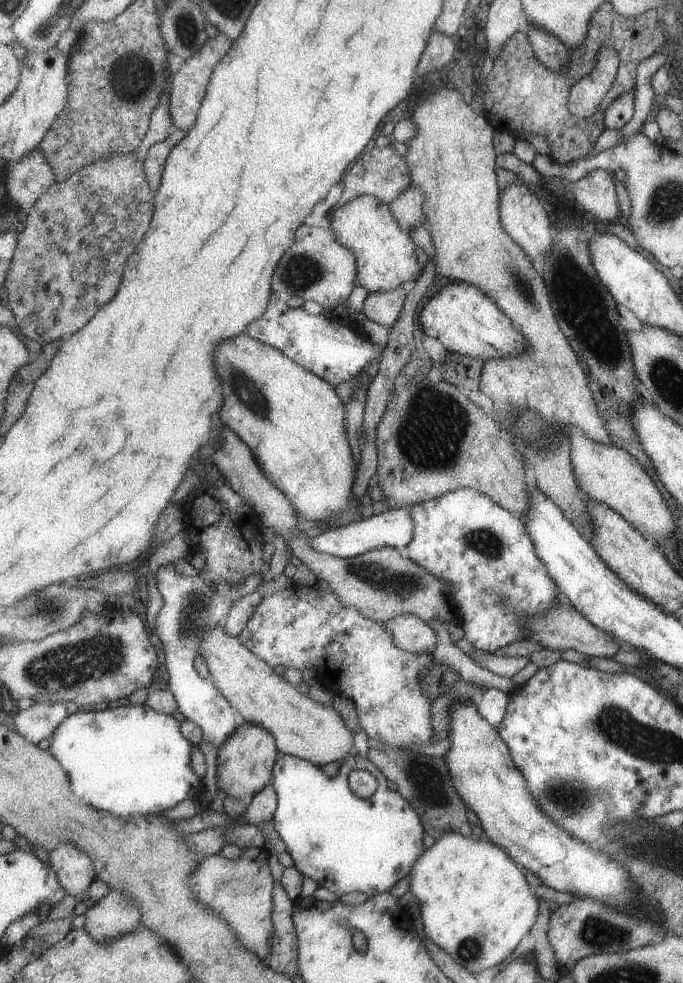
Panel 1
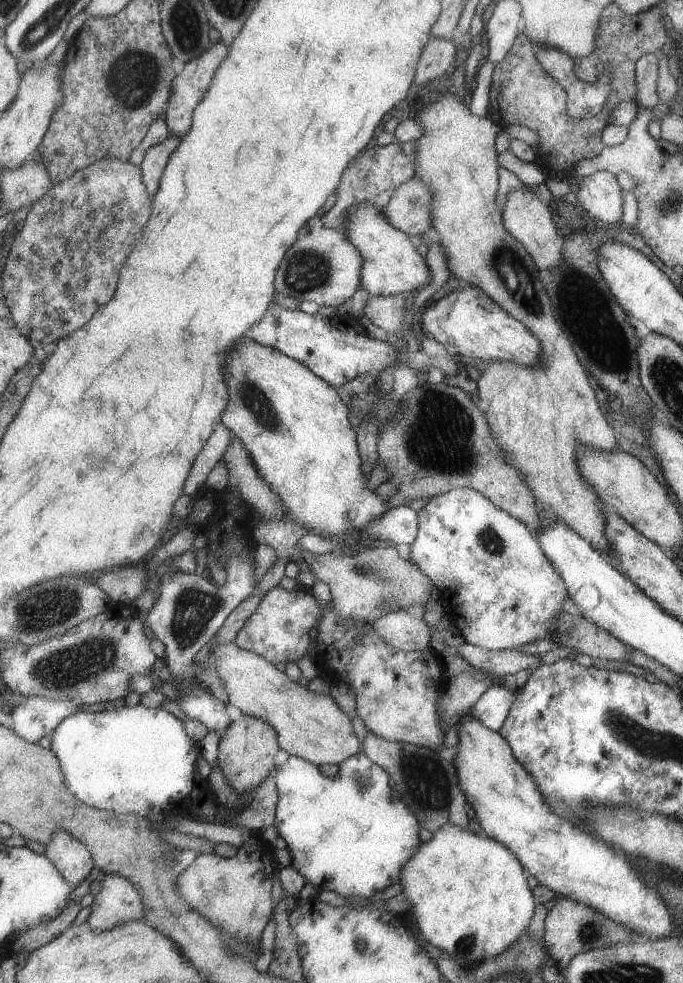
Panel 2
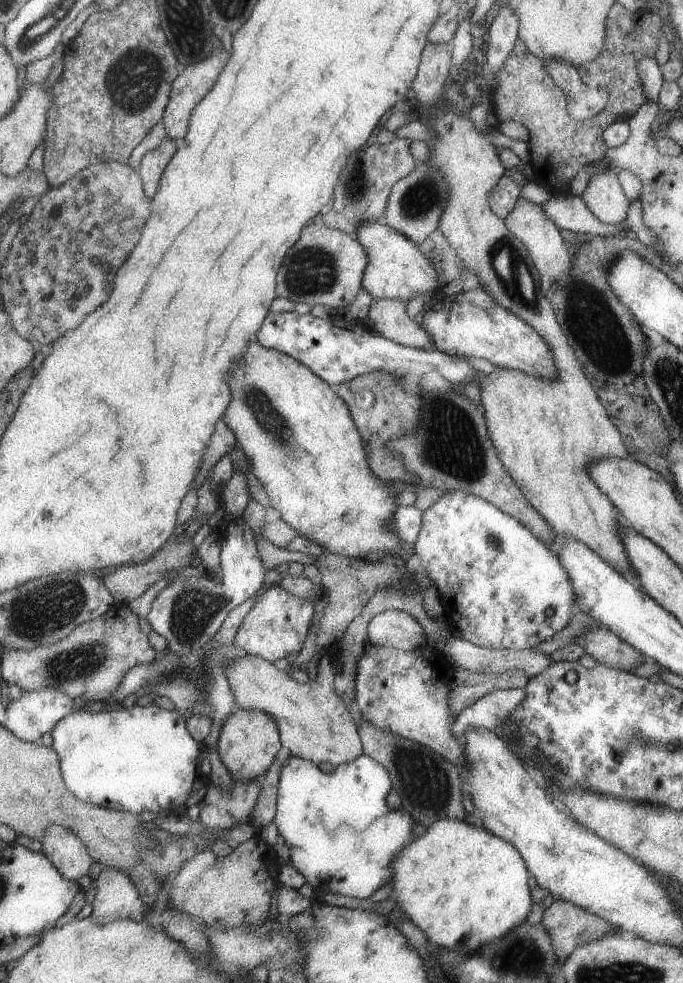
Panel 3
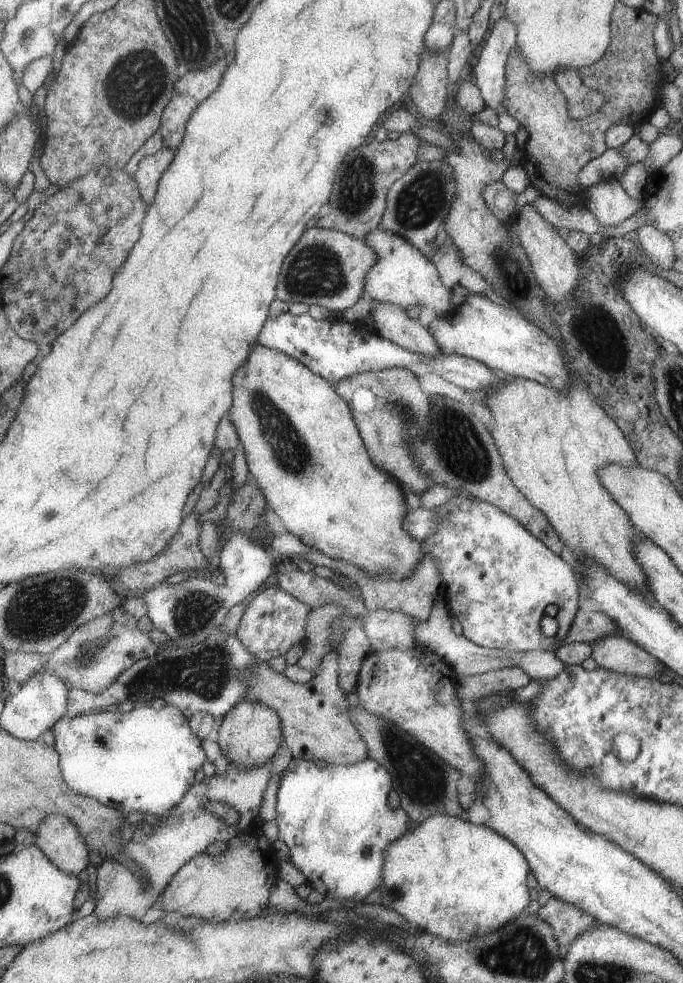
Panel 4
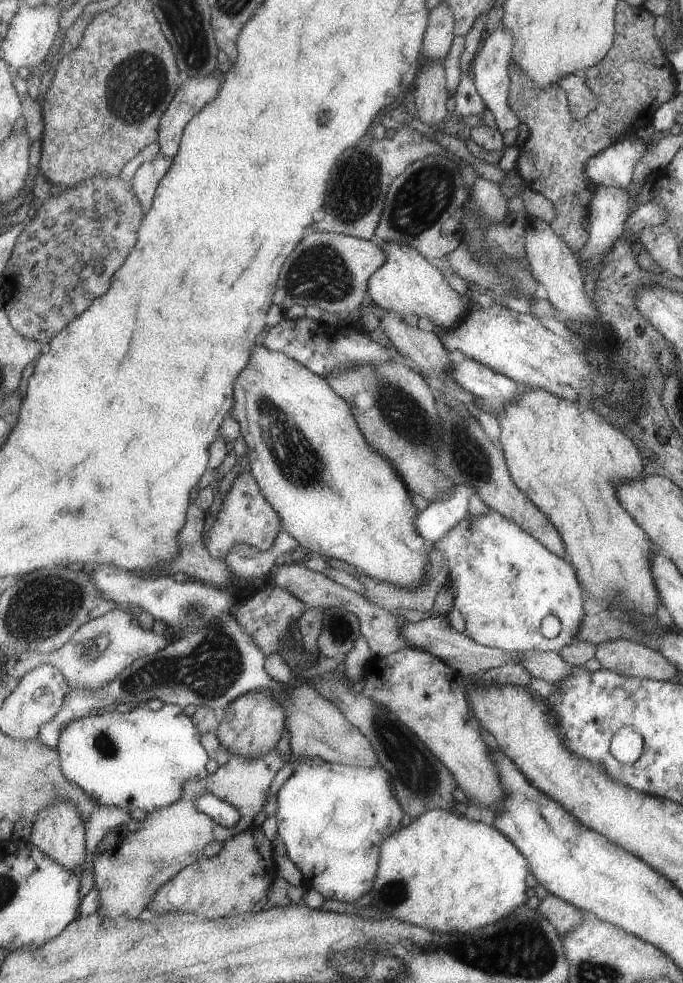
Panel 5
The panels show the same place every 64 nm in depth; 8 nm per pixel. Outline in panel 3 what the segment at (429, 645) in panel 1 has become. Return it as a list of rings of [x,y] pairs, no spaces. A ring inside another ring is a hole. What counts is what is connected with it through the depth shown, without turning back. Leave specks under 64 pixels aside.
[[[387,610],[375,616],[369,624],[369,636],[373,646],[397,648],[405,652],[415,652],[429,642],[421,622],[401,610]]]

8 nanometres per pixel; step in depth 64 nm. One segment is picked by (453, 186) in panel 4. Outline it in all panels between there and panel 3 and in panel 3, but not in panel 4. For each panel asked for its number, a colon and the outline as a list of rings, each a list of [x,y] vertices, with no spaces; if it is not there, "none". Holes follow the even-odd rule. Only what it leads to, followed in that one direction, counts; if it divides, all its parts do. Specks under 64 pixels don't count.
3: [[[419,164],[413,174],[395,184],[387,206],[387,216],[381,222],[407,234],[411,240],[417,242],[417,246],[421,246],[427,252],[431,248],[429,236],[441,226],[441,218],[447,210],[449,200],[451,200],[451,184],[449,178],[445,178],[443,170],[435,168],[433,164]]]

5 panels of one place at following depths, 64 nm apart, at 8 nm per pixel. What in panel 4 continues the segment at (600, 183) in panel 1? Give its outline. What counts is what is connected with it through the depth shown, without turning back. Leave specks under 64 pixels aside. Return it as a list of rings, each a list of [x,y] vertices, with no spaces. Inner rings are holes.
[[[605,182],[587,190],[587,200],[583,208],[593,214],[593,218],[601,228],[609,228],[619,226],[641,206],[643,198],[639,200],[629,198],[619,182]]]

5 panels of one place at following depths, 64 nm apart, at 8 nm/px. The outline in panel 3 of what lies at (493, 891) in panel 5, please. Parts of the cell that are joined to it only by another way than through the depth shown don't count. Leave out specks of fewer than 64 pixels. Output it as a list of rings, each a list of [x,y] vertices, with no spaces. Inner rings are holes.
[[[441,818],[425,828],[423,836],[415,838],[407,844],[399,856],[395,856],[393,868],[393,892],[389,900],[397,904],[397,908],[425,932],[431,946],[457,950],[461,954],[473,954],[481,946],[505,938],[515,924],[527,922],[527,914],[533,906],[529,876],[531,868],[523,858],[523,852],[509,840],[493,834],[491,830],[471,826],[461,820]]]

